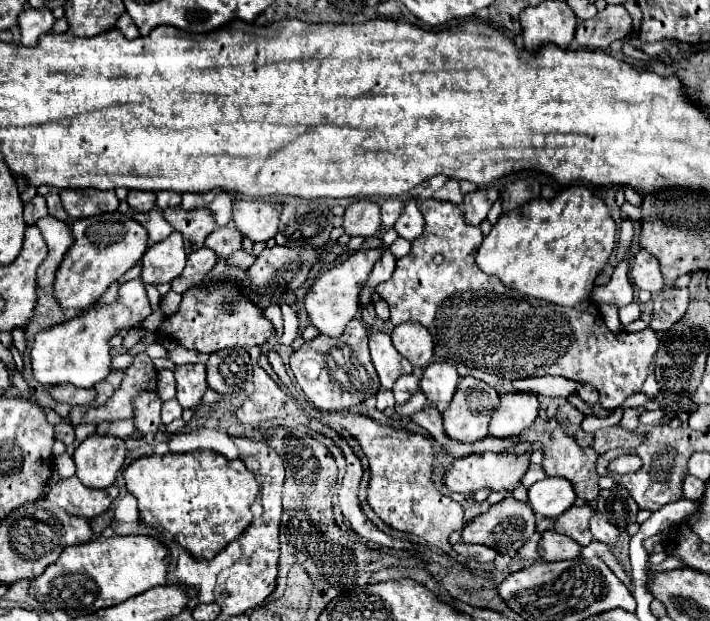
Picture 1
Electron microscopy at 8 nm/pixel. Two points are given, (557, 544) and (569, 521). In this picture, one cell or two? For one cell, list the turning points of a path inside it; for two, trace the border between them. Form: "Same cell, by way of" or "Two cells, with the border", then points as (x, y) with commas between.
Two cells, with the border (554, 530), (557, 531), (557, 533), (568, 535), (569, 537), (571, 537), (571, 539), (577, 541), (579, 545), (582, 545), (582, 547)

